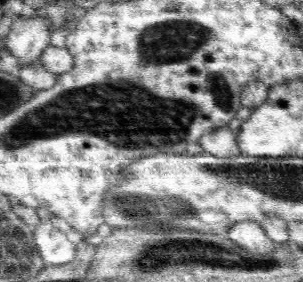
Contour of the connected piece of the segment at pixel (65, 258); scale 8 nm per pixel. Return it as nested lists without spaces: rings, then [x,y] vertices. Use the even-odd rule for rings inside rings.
[[[49,220],[41,221],[39,225],[32,227],[32,231],[33,240],[45,261],[45,266],[62,265],[75,260],[78,247]]]

